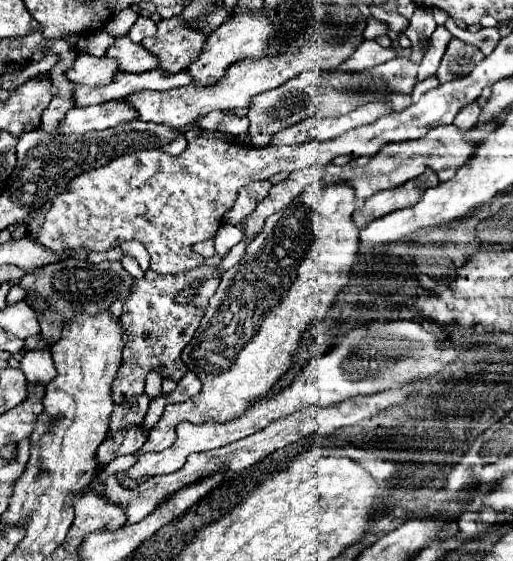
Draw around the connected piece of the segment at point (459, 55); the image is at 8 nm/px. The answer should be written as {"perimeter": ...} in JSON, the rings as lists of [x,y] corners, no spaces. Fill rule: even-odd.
{"perimeter":[[[452,39],[448,43],[448,49],[442,57],[440,69],[436,73],[440,83],[448,83],[454,77],[464,77],[472,71],[472,67],[480,61],[480,51],[474,49],[472,45],[460,41],[460,39]]]}

